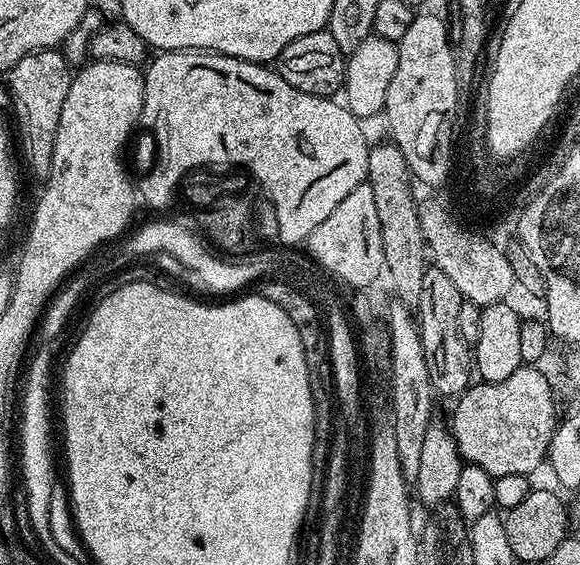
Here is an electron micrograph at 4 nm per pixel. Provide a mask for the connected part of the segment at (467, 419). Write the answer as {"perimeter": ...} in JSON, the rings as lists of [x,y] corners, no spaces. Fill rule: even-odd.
{"perimeter":[[[522,367],[514,371],[511,375],[507,375],[507,379],[502,381],[486,381],[484,383],[470,384],[469,388],[456,398],[453,409],[453,421],[451,420],[451,432],[455,443],[457,444],[457,452],[461,454],[462,462],[470,465],[478,465],[483,471],[490,473],[493,478],[499,478],[508,473],[523,473],[526,475],[532,474],[532,469],[537,469],[548,458],[549,444],[551,443],[552,435],[556,431],[559,424],[559,416],[557,417],[557,401],[553,398],[553,389],[549,386],[549,381],[543,374],[537,370],[537,367]]]}

